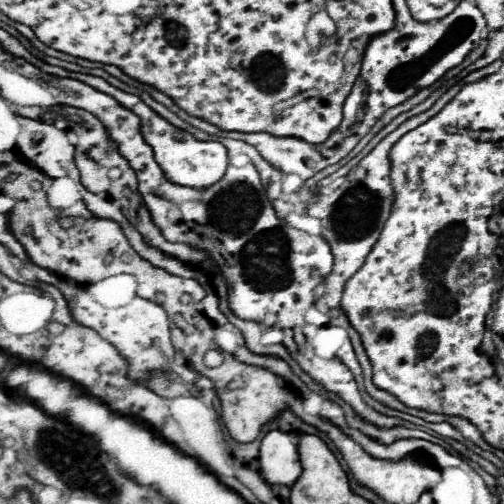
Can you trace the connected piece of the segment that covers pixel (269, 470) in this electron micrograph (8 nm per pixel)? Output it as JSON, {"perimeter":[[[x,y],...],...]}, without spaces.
{"perimeter":[[[278,429],[268,431],[260,445],[258,465],[268,483],[292,485],[302,473],[302,467],[298,461],[296,435],[284,433]]]}

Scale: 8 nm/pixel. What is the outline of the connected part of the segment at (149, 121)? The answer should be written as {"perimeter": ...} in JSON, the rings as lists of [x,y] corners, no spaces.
{"perimeter":[[[38,61],[36,65],[42,71],[58,73],[58,77],[78,77],[78,81],[86,81],[88,85],[94,85],[94,89],[102,89],[102,93],[110,93],[112,97],[118,97],[118,103],[122,103],[122,105],[126,105],[126,109],[138,113],[138,117],[142,117],[142,133],[146,133],[146,141],[150,141],[150,145],[154,145],[154,155],[158,157],[158,163],[162,165],[162,169],[166,169],[166,177],[170,177],[170,181],[174,181],[178,185],[202,189],[202,187],[214,185],[226,173],[228,153],[226,153],[226,147],[220,141],[198,141],[188,131],[182,131],[182,129],[174,127],[164,117],[160,117],[156,111],[152,111],[138,95],[120,91],[120,89],[116,89],[114,85],[106,83],[100,77],[84,75],[84,73],[72,73],[72,71],[66,71],[62,67],[52,67],[48,63],[42,63],[42,61]]]}

